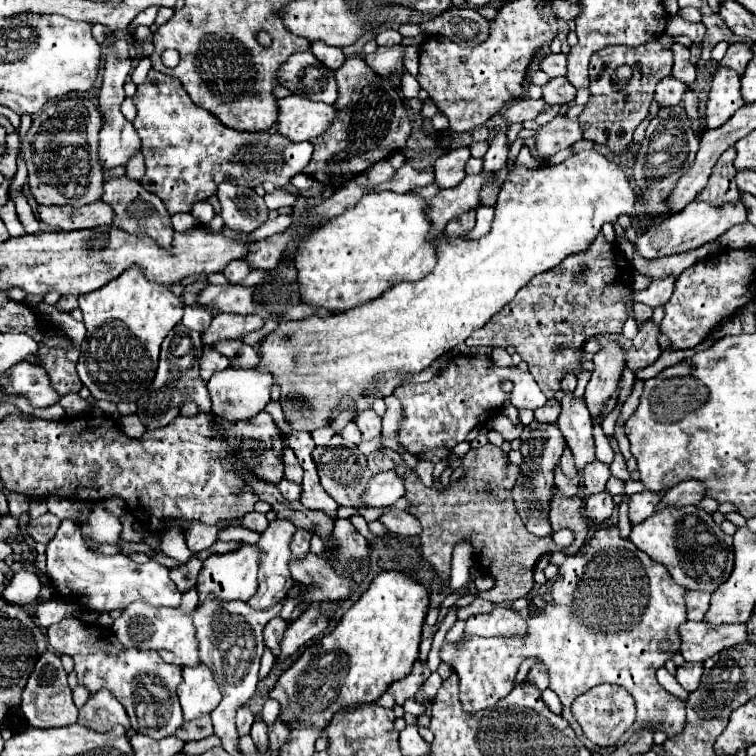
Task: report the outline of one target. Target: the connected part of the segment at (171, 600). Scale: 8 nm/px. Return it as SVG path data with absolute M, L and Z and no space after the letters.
M62 520L54 540L46 546L46 558L48 558L48 576L64 600L72 602L74 606L88 606L102 612L112 610L124 610L132 602L148 602L154 606L178 606L182 600L182 594L178 592L176 584L170 580L168 570L148 560L146 564L132 562L126 554L114 554L104 556L100 552L88 550L84 546L80 524L72 520Z

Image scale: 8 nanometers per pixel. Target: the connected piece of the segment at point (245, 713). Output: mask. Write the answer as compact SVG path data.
M240 706L240 708L236 710L236 726L238 726L240 736L250 734L252 724L254 724L254 714L250 712L250 708L248 708L248 706Z

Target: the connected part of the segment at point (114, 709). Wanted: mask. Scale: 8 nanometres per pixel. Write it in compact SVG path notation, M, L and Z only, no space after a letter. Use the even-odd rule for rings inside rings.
M106 690L90 696L90 700L80 710L78 724L94 732L110 732L118 724L124 726L126 732L132 728L124 706Z

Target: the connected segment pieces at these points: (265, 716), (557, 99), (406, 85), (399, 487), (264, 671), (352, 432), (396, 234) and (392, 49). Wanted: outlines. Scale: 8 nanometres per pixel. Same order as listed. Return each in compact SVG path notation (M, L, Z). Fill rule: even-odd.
M266 700L264 710L262 710L262 720L266 722L268 732L272 732L274 724L276 724L276 718L278 718L278 704L274 700Z
M552 78L544 90L544 100L548 104L570 104L576 98L576 88L566 78Z
M402 70L402 92L404 92L404 96L408 96L408 98L418 96L418 92L420 92L418 80L416 80L410 72L406 72L406 70Z
M380 472L370 480L370 488L366 490L366 496L362 496L362 502L370 508L390 508L404 494L406 486L400 482L400 476L394 472Z
M265 647L261 658L259 669L259 681L263 680L272 670L274 665L274 656L268 648Z
M354 421L349 422L339 433L344 439L355 445L361 441L361 433Z
M378 192L370 196L366 194L354 208L310 230L300 240L294 256L294 264L298 270L298 286L302 284L300 300L308 306L326 308L328 312L338 314L380 298L394 284L422 280L436 264L434 240L426 240L426 232L430 230L430 224L426 220L424 208L426 208L426 200L410 192L406 194Z
M380 46L374 54L368 54L366 62L380 74L380 76L390 76L398 74L402 70L402 58L404 58L404 46Z

